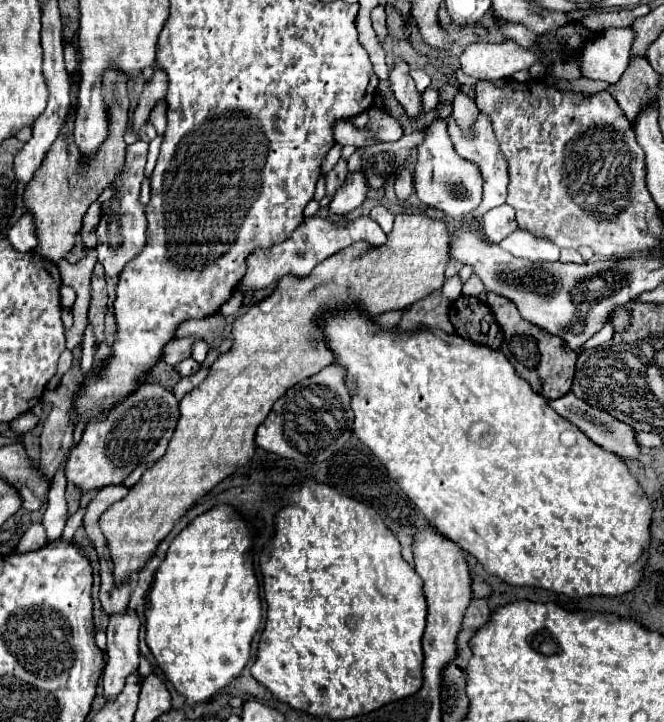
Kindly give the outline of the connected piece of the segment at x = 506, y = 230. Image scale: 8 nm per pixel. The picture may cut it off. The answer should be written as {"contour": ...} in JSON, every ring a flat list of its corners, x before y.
{"contour":[[499,205,499,207,495,207,483,215,481,227,483,227,485,237,489,237,489,241,499,243,517,229,515,213,509,205]]}

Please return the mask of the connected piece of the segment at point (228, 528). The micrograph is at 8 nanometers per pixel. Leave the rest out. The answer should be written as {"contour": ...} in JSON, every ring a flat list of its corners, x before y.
{"contour":[[219,505,199,515,169,545,165,561,159,565,145,605,145,639,157,669,187,699,187,705,209,701,231,685,249,663,251,641,261,623,259,583,251,561,253,531,227,505]]}

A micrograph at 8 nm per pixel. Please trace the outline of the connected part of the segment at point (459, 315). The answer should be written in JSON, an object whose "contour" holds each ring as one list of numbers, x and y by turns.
{"contour":[[461,295,457,301,453,301,449,307,449,319,457,335,467,337,481,345,491,345,493,349,499,349,501,327,493,317,491,309,477,297]]}

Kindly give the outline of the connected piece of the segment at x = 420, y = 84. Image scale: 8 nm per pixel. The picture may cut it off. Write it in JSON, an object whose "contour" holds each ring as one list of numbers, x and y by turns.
{"contour":[[415,69,410,71,411,77,415,81,416,89,420,94,429,87,429,83,431,83,431,77,427,75,427,73,423,73,420,69]]}

